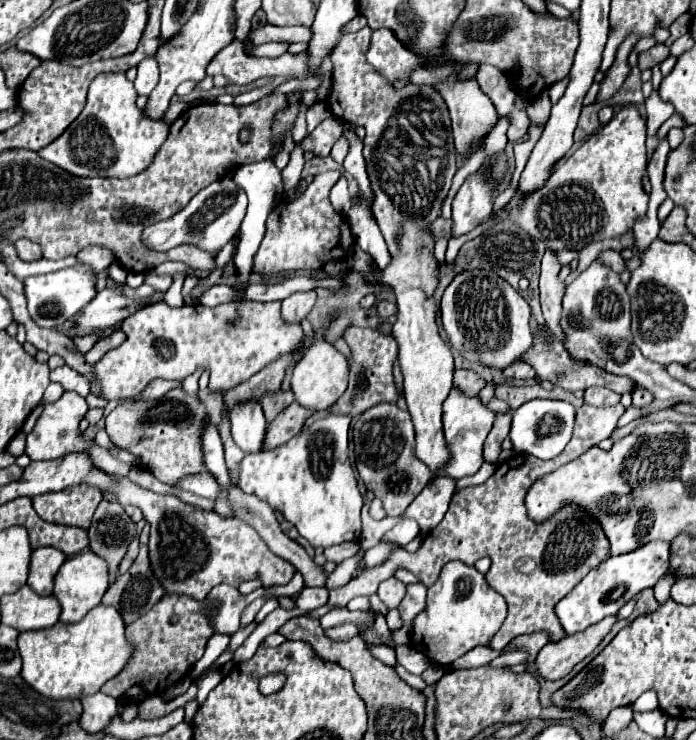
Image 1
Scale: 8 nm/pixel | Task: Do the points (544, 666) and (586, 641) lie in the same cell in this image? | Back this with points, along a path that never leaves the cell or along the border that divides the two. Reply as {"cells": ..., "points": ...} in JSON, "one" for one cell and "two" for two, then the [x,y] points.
{"cells":"one","points":[[565,654]]}

